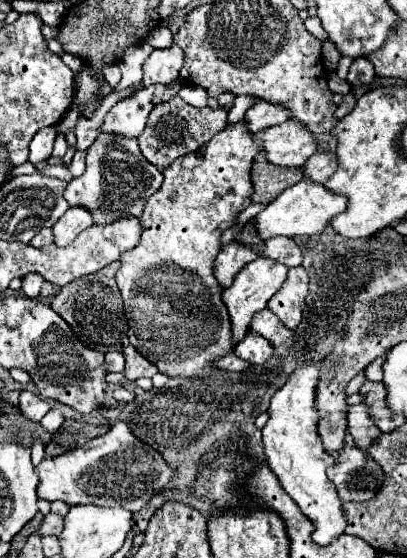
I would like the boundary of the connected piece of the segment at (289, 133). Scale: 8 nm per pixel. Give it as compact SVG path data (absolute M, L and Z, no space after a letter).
M294 120L264 128L254 134L260 140L260 150L266 152L266 158L274 166L300 168L316 152L316 142L310 130Z

